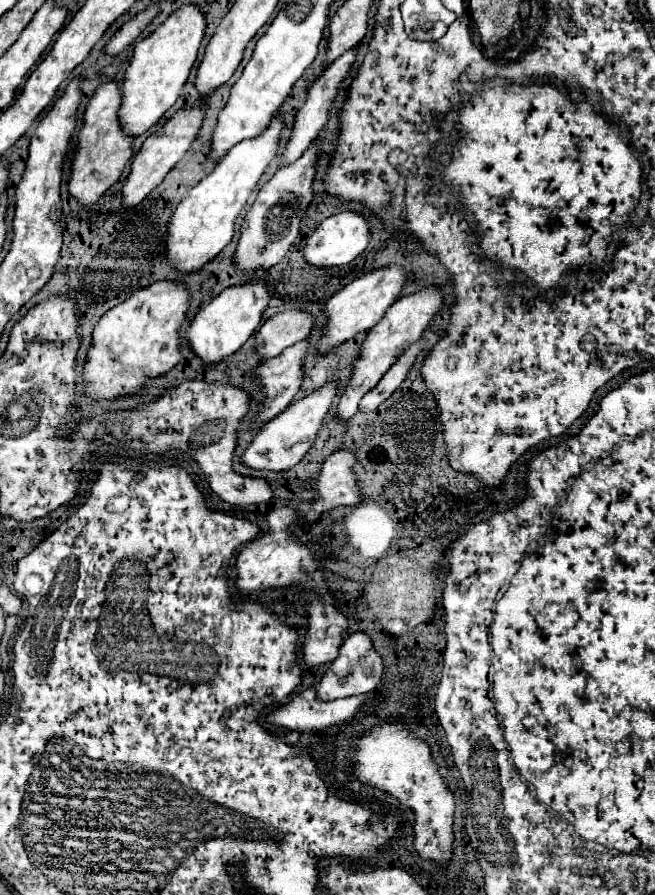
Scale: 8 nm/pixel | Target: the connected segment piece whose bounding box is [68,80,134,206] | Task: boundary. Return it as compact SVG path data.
M108 80L96 88L84 112L84 128L78 134L78 152L72 162L72 176L68 182L70 194L82 204L94 204L112 184L116 184L122 176L124 166L134 156L134 138L128 136L118 122L118 108L122 104L120 98L120 80Z

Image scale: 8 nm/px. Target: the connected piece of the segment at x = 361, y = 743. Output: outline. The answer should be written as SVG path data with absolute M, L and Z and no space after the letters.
M382 724L362 734L356 742L356 766L354 776L362 782L372 784L388 794L394 794L402 804L410 806L416 814L414 822L414 848L422 858L446 862L452 856L452 818L454 818L454 798L448 792L442 776L436 772L436 764L430 756L430 748L414 738L408 730L396 724Z

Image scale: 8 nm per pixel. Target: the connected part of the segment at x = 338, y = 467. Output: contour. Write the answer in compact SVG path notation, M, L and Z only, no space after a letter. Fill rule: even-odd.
M338 450L328 456L318 476L318 498L312 510L306 514L306 522L314 522L322 512L336 506L356 506L362 502L354 466L358 464L356 454L348 450Z

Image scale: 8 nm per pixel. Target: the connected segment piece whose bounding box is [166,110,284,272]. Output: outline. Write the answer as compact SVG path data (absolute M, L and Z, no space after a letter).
M276 110L272 124L256 136L254 140L242 140L240 144L232 146L230 152L218 162L212 174L208 174L196 188L192 188L186 198L174 210L170 224L168 224L168 248L166 256L172 264L182 272L200 270L208 260L216 258L218 252L232 240L234 236L234 222L246 210L248 198L254 192L258 180L262 178L268 164L278 154L280 136L284 130L282 112Z

